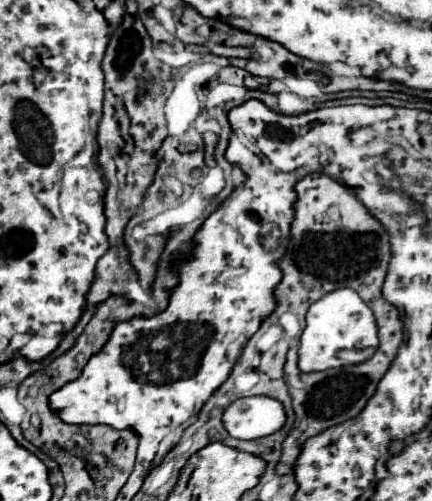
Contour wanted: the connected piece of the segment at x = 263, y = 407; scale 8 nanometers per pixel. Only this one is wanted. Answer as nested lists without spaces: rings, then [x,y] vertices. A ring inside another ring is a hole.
[[[250,396],[234,400],[222,414],[222,424],[232,438],[256,440],[268,436],[284,424],[286,414],[278,400],[268,396]]]

